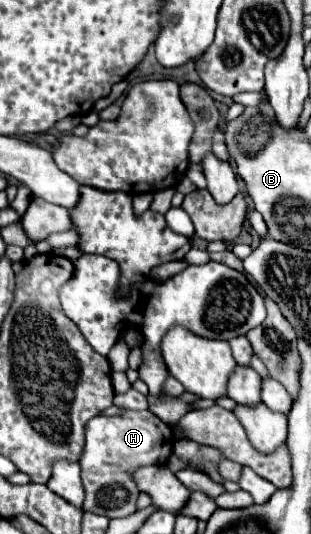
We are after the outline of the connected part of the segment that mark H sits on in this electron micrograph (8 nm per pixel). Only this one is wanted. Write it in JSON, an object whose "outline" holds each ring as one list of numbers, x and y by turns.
{"outline":[[126,411,124,415,104,417,98,415,86,425,86,447,80,459,82,483,86,489,84,511,106,515,106,517,126,517,136,511,136,501,140,491,132,481,132,473,148,465,166,465,172,455,174,433,172,427,160,421,148,411]]}

